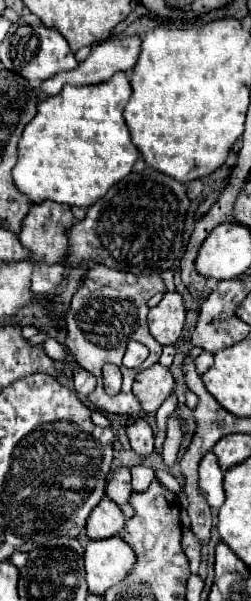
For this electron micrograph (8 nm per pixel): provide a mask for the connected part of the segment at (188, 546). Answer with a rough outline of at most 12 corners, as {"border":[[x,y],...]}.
{"border":[[183,528],[181,545],[191,573],[198,574],[201,547],[189,528]]}

